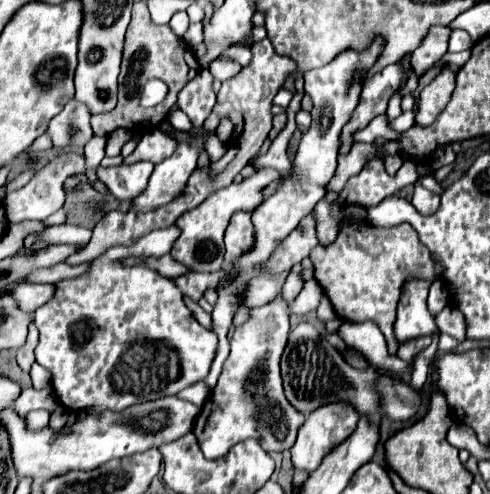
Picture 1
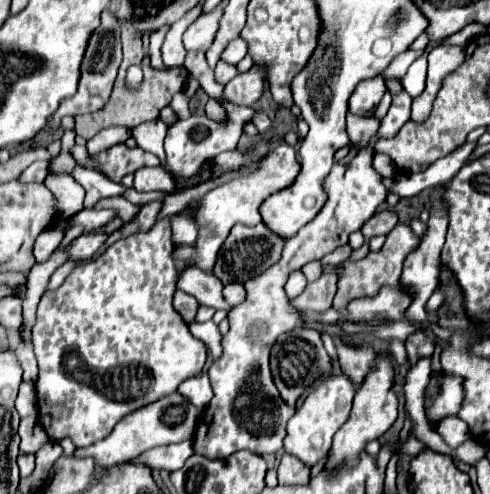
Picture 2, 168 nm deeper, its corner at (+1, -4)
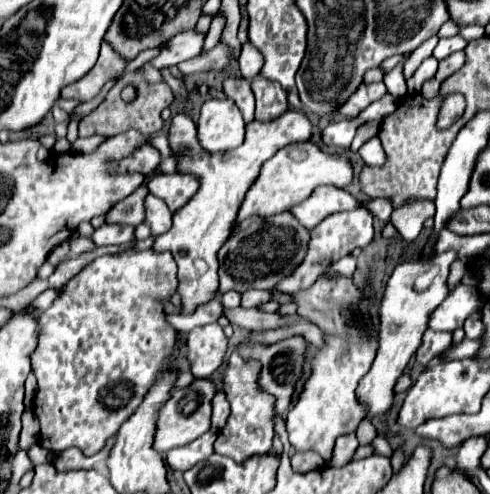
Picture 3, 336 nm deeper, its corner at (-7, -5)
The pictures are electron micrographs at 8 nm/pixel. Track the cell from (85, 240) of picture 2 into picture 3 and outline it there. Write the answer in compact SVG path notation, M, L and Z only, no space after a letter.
M102 225L94 231L92 235L92 241L96 245L124 245L124 243L130 243L134 241L134 225Z

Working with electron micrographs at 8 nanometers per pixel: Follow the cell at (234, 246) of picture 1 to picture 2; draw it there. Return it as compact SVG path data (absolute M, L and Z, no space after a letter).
M236 224L230 230L230 236L226 238L226 242L222 244L222 248L218 252L214 276L218 276L222 280L222 284L228 284L228 274L232 276L232 280L236 278L238 282L246 282L246 280L262 274L264 270L268 270L274 262L278 262L282 248L284 248L284 240L278 238L276 234L272 234L264 224L256 224L256 226Z

